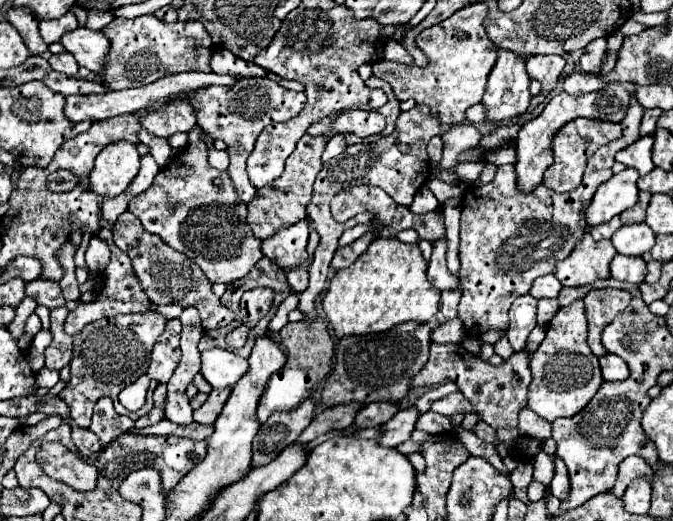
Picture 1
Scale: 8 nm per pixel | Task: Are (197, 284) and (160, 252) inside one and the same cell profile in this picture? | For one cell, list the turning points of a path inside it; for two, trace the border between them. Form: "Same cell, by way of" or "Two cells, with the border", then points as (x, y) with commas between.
Same cell, by way of (175, 275)

